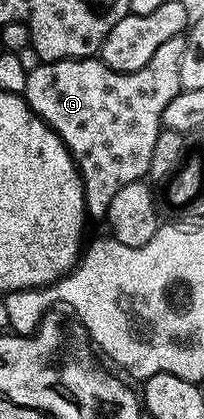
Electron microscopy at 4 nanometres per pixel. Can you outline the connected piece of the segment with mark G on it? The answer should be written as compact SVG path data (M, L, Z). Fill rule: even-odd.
M184 35L170 37L166 45L137 71L115 71L104 64L103 59L63 59L62 61L41 61L36 69L28 72L23 97L28 107L47 127L53 127L60 140L68 146L72 160L80 170L84 183L84 209L89 220L107 220L110 201L114 193L131 183L141 182L150 169L150 157L154 157L154 141L162 129L162 113L166 105L174 101L181 91L182 53L186 53Z

